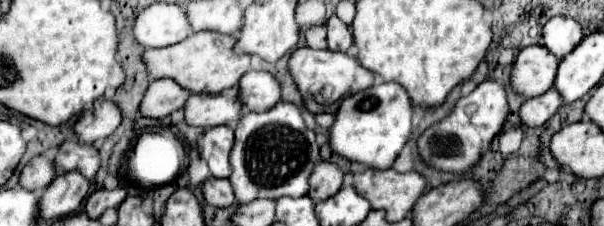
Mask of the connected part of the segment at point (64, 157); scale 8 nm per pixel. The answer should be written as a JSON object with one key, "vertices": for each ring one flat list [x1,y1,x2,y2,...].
{"vertices":[[68,136,54,158,54,166,58,174,80,172,82,176,92,180,100,168,100,156,92,144,78,144,74,136]]}

